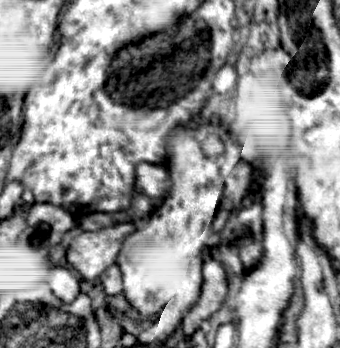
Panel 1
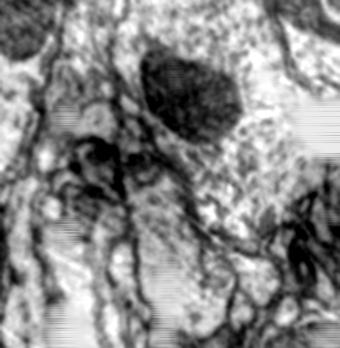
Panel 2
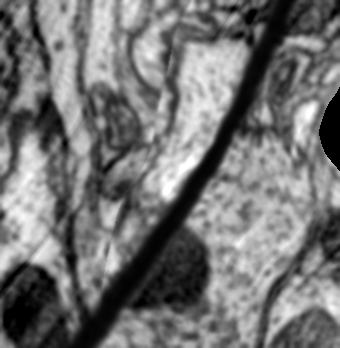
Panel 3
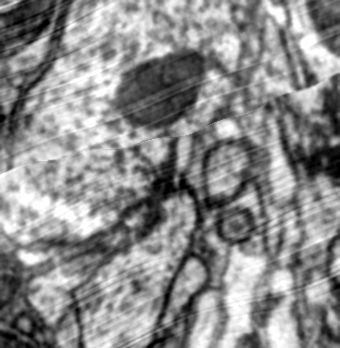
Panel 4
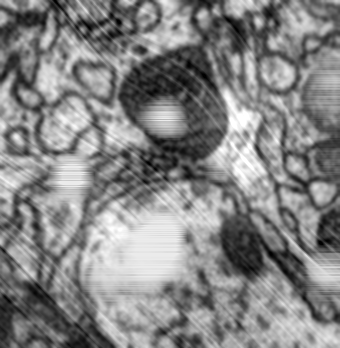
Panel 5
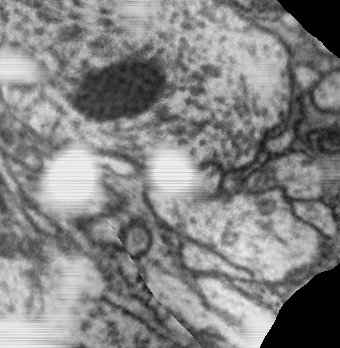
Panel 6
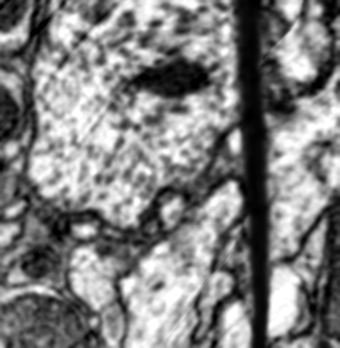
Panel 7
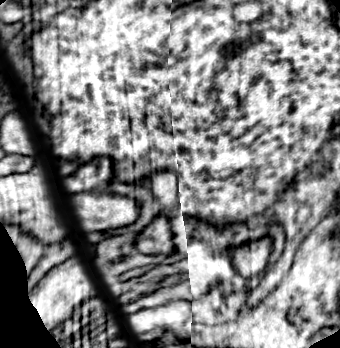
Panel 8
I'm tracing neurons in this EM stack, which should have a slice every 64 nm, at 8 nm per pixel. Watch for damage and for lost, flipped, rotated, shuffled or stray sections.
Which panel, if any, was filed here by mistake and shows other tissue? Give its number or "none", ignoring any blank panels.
5

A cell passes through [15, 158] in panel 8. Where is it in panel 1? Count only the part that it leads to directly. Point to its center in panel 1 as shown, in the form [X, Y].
[111, 280]

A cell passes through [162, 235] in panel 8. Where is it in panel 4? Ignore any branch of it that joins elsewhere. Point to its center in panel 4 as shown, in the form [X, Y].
[234, 228]

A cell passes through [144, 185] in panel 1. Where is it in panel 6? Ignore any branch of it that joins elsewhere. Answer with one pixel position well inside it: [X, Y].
[209, 179]

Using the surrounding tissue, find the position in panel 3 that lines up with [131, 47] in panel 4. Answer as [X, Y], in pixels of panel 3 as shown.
[197, 316]

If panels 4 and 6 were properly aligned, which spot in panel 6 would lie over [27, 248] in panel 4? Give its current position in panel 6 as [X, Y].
[284, 128]

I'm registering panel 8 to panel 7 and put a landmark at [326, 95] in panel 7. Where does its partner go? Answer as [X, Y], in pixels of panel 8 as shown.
[336, 280]

